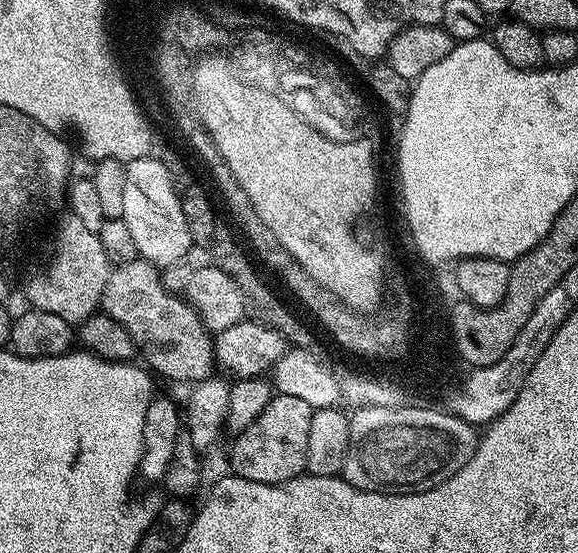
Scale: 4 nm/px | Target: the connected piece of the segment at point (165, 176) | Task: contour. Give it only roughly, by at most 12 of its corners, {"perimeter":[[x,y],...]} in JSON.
{"perimeter":[[160,158],[125,164],[121,218],[164,269],[194,246]]}

